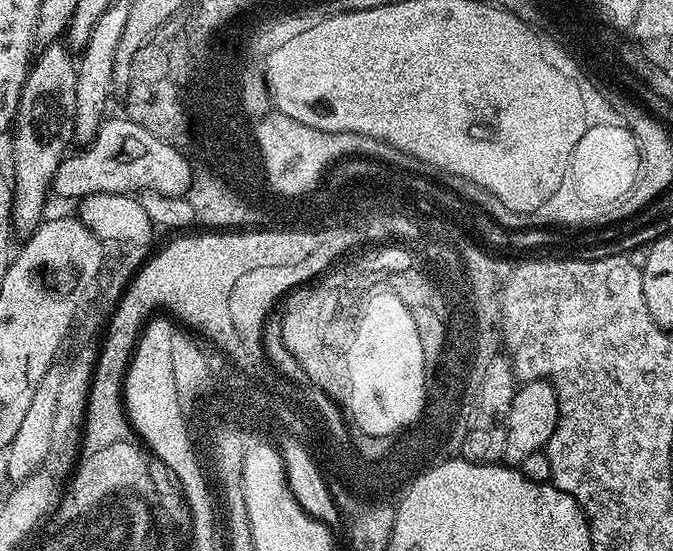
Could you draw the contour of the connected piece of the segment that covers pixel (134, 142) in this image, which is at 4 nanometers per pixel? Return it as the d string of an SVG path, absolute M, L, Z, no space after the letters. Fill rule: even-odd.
M129 118L121 119L105 119L96 135L87 141L88 149L84 153L73 151L65 156L52 182L52 192L55 195L83 198L93 192L136 194L141 185L148 184L165 192L180 192L184 188L188 183L188 169L180 156L153 139L149 130L144 130Z

